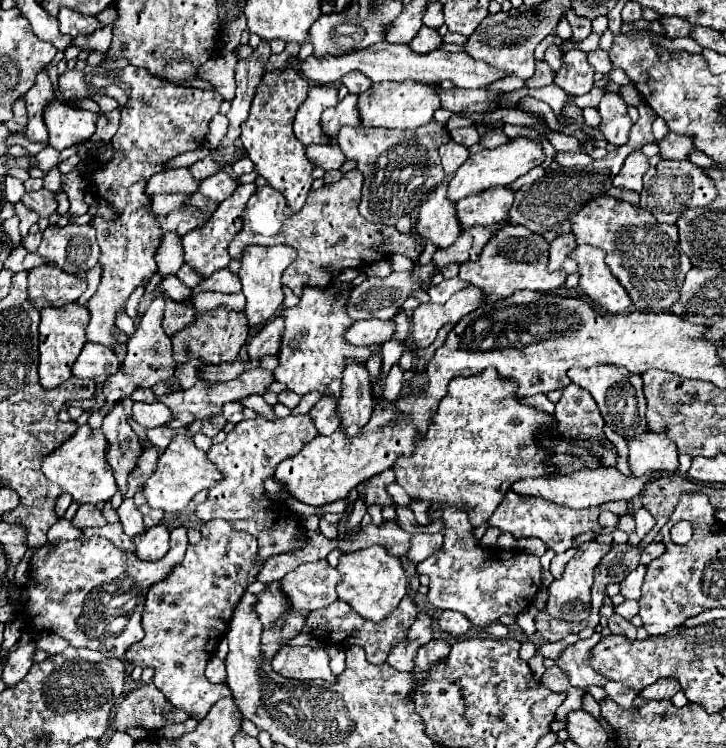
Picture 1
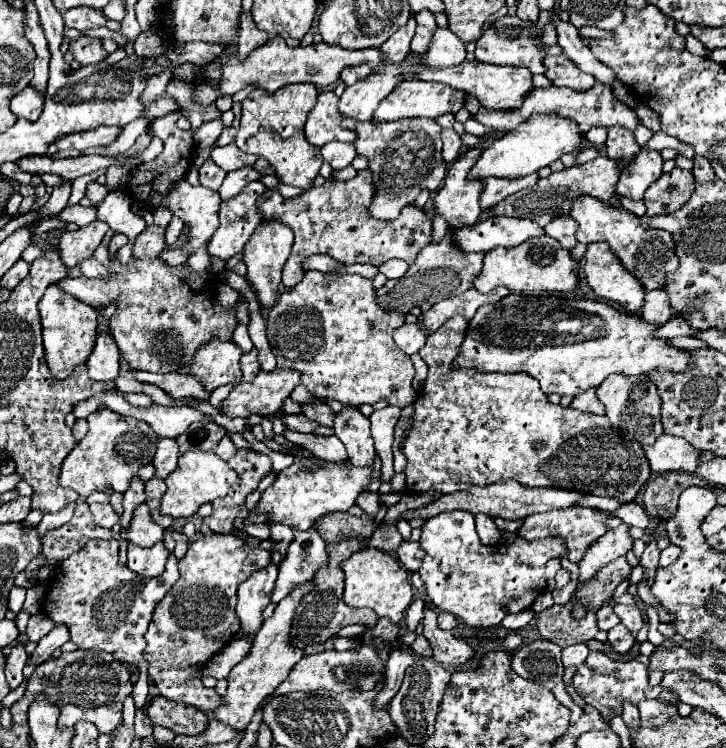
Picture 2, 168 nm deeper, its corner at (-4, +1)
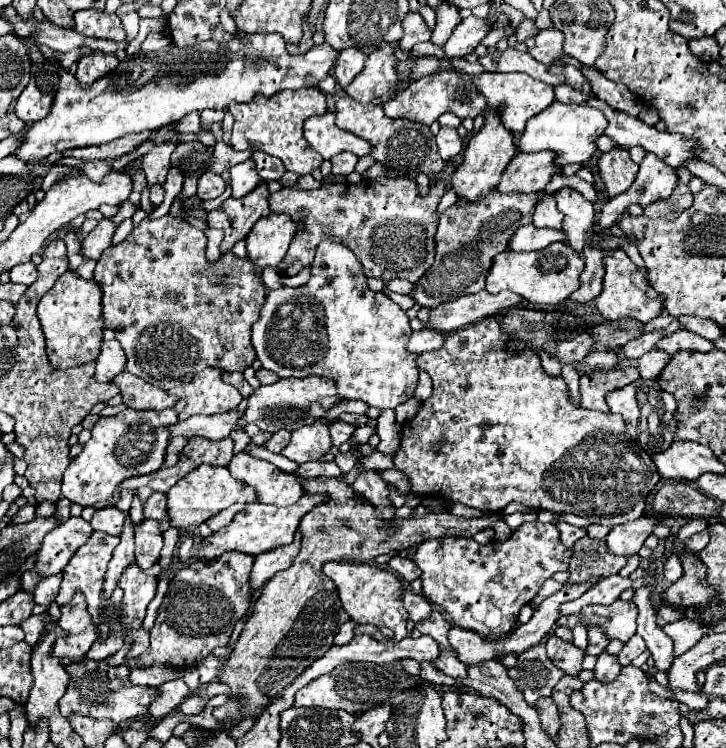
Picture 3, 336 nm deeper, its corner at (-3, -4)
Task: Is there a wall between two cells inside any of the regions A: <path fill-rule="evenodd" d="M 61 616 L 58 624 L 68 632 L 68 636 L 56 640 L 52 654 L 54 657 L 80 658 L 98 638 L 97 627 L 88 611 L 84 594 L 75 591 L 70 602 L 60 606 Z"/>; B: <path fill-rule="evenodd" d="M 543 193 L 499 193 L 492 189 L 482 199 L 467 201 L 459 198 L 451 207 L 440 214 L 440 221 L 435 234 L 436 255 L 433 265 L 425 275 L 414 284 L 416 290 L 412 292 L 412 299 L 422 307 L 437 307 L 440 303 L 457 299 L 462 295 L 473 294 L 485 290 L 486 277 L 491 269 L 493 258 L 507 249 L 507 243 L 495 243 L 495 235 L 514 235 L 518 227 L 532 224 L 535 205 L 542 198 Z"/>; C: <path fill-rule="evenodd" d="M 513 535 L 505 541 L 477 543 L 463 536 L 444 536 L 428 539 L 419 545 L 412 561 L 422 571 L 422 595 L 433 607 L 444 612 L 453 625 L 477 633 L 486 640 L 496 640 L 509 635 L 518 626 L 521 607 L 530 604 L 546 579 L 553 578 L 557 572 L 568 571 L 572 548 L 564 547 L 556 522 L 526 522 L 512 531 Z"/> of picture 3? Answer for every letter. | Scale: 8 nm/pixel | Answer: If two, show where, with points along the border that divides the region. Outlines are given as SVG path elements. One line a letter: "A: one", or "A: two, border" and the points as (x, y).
A: one
B: one
C: one

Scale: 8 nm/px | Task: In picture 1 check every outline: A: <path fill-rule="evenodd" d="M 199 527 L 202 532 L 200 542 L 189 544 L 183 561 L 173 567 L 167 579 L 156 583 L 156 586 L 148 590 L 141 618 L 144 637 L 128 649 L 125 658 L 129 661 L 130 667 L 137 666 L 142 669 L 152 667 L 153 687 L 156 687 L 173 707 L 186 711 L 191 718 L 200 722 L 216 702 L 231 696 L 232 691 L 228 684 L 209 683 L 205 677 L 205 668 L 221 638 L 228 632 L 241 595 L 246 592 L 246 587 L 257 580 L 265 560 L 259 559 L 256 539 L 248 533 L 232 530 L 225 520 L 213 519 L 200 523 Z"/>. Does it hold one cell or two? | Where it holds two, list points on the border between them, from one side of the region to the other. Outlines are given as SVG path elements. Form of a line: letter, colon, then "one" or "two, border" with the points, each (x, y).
A: one

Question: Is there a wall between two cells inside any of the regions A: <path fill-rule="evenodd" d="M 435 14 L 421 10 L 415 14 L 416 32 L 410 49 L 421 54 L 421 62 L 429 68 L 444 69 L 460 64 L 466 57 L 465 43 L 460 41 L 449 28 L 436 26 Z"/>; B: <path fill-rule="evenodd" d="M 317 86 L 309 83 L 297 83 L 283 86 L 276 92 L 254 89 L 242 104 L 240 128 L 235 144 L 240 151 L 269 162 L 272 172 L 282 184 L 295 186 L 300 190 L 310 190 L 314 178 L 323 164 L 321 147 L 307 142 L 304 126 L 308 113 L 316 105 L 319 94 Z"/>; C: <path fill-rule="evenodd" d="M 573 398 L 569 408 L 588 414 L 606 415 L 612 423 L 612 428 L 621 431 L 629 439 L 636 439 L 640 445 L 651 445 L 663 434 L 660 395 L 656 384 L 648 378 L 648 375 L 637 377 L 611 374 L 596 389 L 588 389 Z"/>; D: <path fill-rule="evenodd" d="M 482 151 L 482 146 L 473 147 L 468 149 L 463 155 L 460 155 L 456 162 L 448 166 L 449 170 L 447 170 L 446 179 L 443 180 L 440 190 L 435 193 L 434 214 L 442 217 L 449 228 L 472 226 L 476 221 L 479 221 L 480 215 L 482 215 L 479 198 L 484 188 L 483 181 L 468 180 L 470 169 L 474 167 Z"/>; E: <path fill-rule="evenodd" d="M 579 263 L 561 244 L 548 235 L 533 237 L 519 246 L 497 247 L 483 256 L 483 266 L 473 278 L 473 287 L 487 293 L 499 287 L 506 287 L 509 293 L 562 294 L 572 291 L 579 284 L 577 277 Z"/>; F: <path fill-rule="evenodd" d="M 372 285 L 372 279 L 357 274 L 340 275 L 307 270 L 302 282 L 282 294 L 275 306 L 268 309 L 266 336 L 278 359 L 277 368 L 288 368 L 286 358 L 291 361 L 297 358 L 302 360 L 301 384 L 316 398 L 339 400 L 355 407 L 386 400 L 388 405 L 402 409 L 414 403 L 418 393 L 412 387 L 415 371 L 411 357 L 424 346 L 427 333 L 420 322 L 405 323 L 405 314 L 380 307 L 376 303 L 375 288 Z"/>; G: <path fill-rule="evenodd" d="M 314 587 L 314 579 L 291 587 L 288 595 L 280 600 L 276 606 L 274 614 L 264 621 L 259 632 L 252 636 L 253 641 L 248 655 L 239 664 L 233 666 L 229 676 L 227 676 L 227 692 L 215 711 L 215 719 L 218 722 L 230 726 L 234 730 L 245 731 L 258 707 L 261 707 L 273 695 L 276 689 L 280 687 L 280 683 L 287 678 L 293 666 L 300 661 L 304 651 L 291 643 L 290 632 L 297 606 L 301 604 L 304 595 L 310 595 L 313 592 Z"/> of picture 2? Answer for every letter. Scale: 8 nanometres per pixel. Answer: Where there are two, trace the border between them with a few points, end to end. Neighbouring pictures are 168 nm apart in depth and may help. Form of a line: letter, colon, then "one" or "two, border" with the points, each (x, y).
A: two, border (438, 27), (432, 34), (428, 49), (422, 56)
B: one
C: two, border (595, 389), (595, 396), (603, 405), (605, 414)
D: one
E: one
F: two, border (404, 323), (392, 332), (392, 338), (410, 357)
G: one

